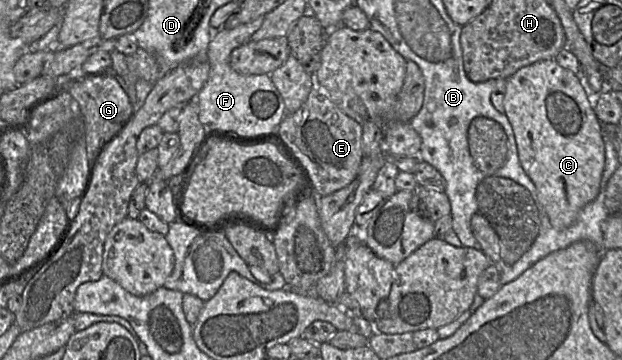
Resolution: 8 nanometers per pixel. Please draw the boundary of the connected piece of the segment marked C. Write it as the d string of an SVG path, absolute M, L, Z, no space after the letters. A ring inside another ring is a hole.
M554 59L539 61L519 69L512 76L506 79L505 92L503 95L503 113L508 118L508 121L512 127L519 163L526 175L533 182L537 190L538 200L545 209L550 223L556 229L565 229L572 226L575 223L581 209L585 205L594 201L599 195L601 191L601 178L605 165L602 124L599 122L593 111L589 96L585 90L585 82L582 79L581 73L579 72L579 74L574 74L571 71L560 67Z

